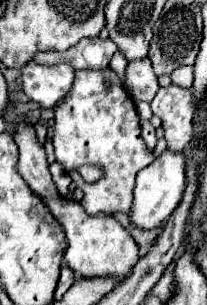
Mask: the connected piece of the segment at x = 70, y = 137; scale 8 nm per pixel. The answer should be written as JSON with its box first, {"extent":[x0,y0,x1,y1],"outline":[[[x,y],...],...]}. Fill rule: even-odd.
{"extent":[54,71,154,215],"outline":[[[76,71],[72,91],[54,107],[54,153],[56,161],[72,173],[72,181],[84,191],[82,207],[86,213],[96,215],[100,211],[112,215],[114,211],[130,213],[132,189],[136,175],[142,167],[154,161],[152,151],[144,145],[140,117],[128,89],[122,79],[112,71]],[[110,79],[110,89],[104,85]],[[80,165],[96,165],[104,175],[96,183],[86,183],[76,169]]]}

